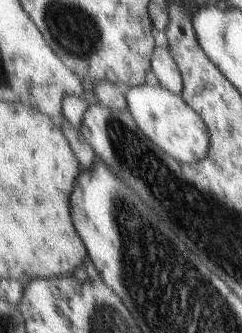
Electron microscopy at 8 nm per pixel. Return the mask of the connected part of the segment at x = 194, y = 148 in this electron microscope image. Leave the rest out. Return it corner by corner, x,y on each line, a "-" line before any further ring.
162,84
132,86
127,93
129,110
144,133
166,153
185,164
203,162
211,151
211,133
203,116
183,98

